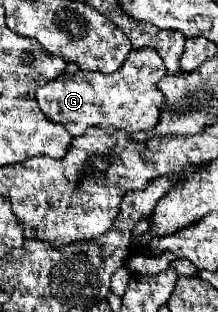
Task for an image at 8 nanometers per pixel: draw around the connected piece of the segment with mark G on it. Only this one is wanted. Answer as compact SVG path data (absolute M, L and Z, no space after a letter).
M150 49L130 51L124 65L112 75L100 71L76 71L74 75L62 75L46 85L38 87L36 101L42 113L68 129L72 137L84 135L88 127L100 127L108 133L126 131L150 131L158 123L158 111L164 103L164 95L158 91L158 81L166 75L166 67L160 55Z

